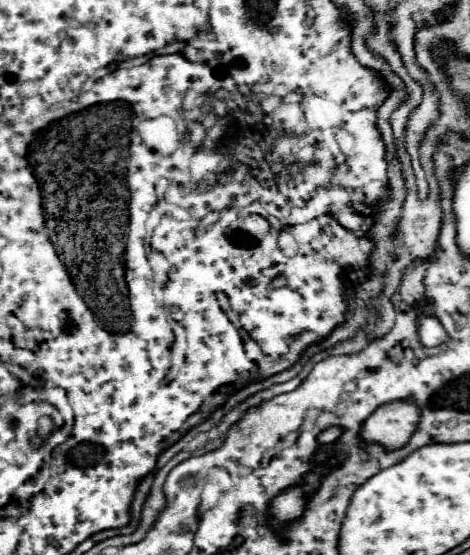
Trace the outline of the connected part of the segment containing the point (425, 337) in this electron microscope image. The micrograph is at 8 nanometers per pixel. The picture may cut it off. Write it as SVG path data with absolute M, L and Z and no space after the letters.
M421 316L417 326L419 326L419 330L417 330L419 332L419 340L421 340L423 346L439 346L439 344L447 342L447 332L439 324L437 318Z

